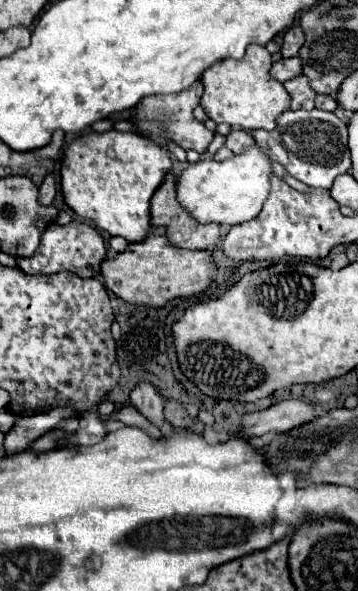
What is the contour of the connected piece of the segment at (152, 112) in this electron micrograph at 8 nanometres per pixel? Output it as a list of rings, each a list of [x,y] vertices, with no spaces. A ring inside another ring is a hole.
[[[190,86],[188,90],[182,90],[178,94],[152,94],[140,100],[140,104],[136,104],[136,116],[132,118],[132,122],[142,130],[142,134],[146,134],[152,142],[160,144],[160,138],[170,138],[176,144],[180,144],[184,150],[196,150],[200,154],[206,152],[208,144],[214,138],[214,132],[208,130],[202,122],[198,122],[192,116],[192,110],[198,106],[200,102],[200,88]]]

